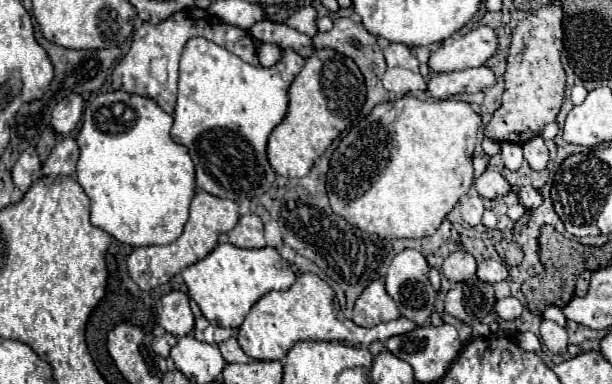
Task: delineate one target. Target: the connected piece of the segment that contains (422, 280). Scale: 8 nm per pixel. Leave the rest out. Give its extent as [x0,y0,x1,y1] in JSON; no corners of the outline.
[385,250,435,326]

